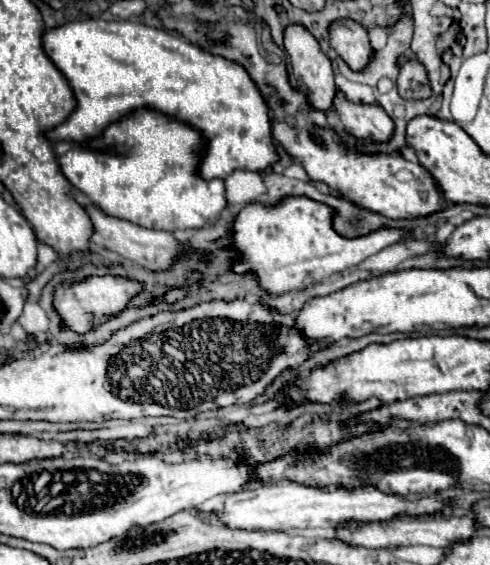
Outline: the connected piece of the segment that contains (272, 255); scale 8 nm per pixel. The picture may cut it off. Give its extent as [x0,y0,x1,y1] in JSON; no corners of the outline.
[232,197,404,293]

